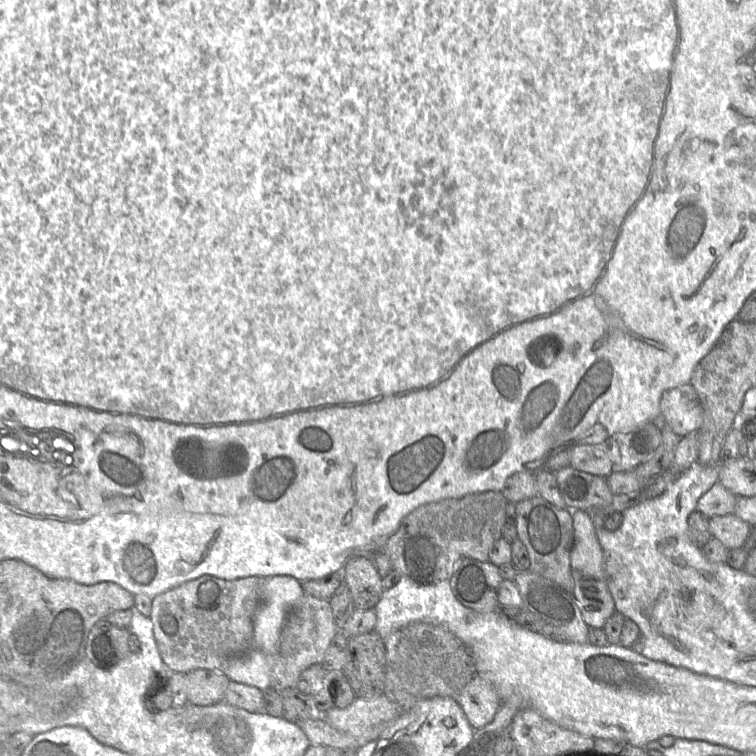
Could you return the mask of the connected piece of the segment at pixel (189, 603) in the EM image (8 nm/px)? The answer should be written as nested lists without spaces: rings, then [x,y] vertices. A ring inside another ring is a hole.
[[[203,575],[152,599],[149,618],[158,651],[169,673],[195,669],[224,670],[228,662],[253,648],[252,615],[261,603],[265,577],[225,580]]]

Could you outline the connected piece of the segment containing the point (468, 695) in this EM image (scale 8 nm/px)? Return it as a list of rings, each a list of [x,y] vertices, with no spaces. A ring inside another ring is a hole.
[[[478,675],[460,691],[455,700],[474,730],[489,724],[500,707],[500,698],[493,686]]]

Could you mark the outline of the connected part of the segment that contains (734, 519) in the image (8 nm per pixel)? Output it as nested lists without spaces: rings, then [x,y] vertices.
[[[736,515],[714,516],[709,519],[712,538],[718,539],[729,550],[742,548],[751,532],[751,526]]]

